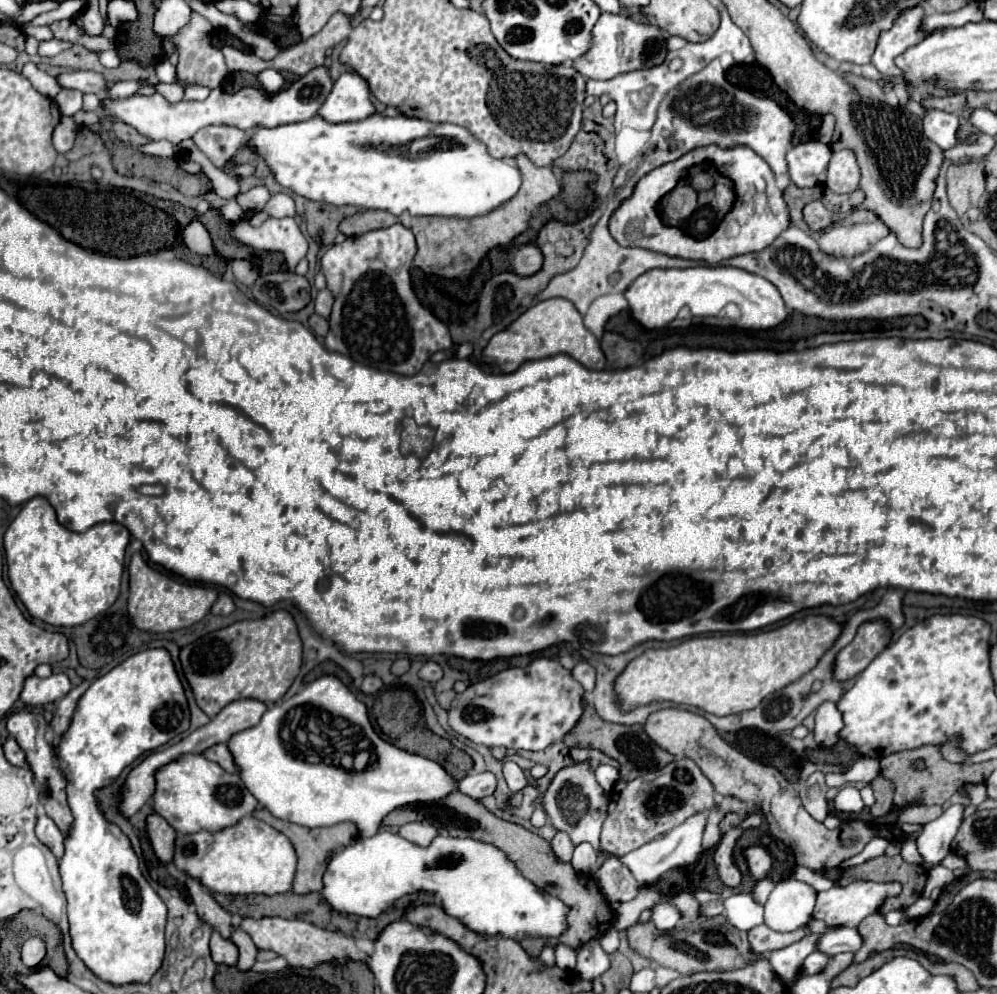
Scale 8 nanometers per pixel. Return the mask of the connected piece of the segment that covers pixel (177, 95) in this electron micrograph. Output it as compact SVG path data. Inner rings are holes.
M157 83L153 85L157 93L161 93L167 101L181 101L183 99L183 89L179 85L167 85L167 83Z

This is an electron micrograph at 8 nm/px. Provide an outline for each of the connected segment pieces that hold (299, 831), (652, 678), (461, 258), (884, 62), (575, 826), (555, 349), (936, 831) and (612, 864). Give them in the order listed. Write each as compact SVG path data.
M257 807L253 811L253 817L265 821L267 825L275 827L277 831L281 831L283 835L289 837L289 841L293 843L295 851L297 851L297 873L295 873L295 879L293 879L293 891L295 893L309 893L309 891L321 891L323 887L323 871L325 871L325 865L327 865L327 859L339 851L339 847L347 847L351 845L355 839L357 839L357 827L355 823L351 821L343 821L343 823L337 823L333 827L323 827L323 829L307 829L307 827L299 827L295 823L287 823L283 819L277 819L273 817L267 809L263 807Z
M807 615L755 635L691 637L665 649L649 649L633 659L619 675L615 689L625 711L651 701L673 701L701 707L713 715L741 713L811 671L825 651L833 647L841 631L843 625L831 617Z
M517 155L515 165L523 177L523 183L521 183L517 195L511 197L509 201L505 201L503 205L499 205L497 209L485 213L485 215L471 217L471 219L457 219L457 217L411 217L407 213L395 217L387 211L361 211L361 213L355 213L351 217L345 217L339 223L339 231L343 235L351 237L351 235L363 235L363 233L373 231L373 229L389 227L393 223L401 223L407 229L411 229L415 239L417 239L417 253L415 253L413 263L419 269L423 269L425 273L433 273L433 275L441 275L441 277L457 277L461 281L467 281L471 271L479 265L481 257L491 247L505 245L515 235L525 231L531 213L541 203L549 201L551 197L555 197L559 193L559 181L553 175L551 167L537 167L525 155Z
M921 7L903 11L903 15L895 21L895 25L889 31L885 31L885 37L879 39L877 49L871 57L871 63L879 69L881 75L887 75L887 77L901 75L901 71L893 65L893 59L901 55L907 47L919 43L919 39L925 37L925 33L921 33L919 29L921 17L923 17Z
M581 761L575 765L567 765L555 773L553 781L549 783L547 791L543 793L541 805L549 817L549 823L557 831L565 831L571 837L573 845L591 843L595 851L601 851L599 833L601 833L601 825L607 817L607 803L609 803L607 795L609 793L597 783L589 761Z
M555 297L555 299L539 301L537 305L529 307L525 313L521 313L503 331L495 333L489 339L489 343L481 355L483 355L483 363L487 363L487 365L497 363L497 367L501 367L503 373L511 373L525 361L543 359L543 357L551 357L551 355L559 355L559 353L571 355L585 367L605 369L605 357L601 353L599 341L583 325L581 313L575 309L575 305L571 301Z
M953 805L939 819L923 827L921 835L917 837L917 849L919 855L923 857L925 869L941 865L941 861L949 855L951 841L961 825L961 815L963 815L963 805Z
M607 855L595 871L595 879L607 901L631 901L639 891L639 883L619 857Z

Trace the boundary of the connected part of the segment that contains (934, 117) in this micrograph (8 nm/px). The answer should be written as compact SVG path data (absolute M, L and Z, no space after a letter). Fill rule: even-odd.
M929 109L923 115L923 135L937 143L941 149L949 149L957 143L955 131L959 127L959 119L953 113Z

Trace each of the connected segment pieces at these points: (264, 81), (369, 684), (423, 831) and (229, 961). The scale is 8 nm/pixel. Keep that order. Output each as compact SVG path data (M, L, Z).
M265 69L265 71L259 73L259 83L261 83L261 87L263 87L267 93L275 93L275 91L281 89L283 77L281 77L281 73L275 71L275 69Z
M367 675L363 679L363 685L361 685L361 691L363 693L377 693L381 689L383 689L383 681L377 675Z
M407 823L399 829L399 835L419 847L429 847L439 835L439 831L429 823Z
M213 931L213 935L211 935L211 957L217 965L235 967L237 965L237 947L233 945L233 941L223 939L217 931Z

